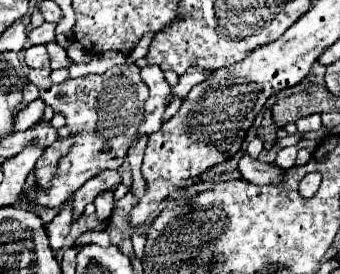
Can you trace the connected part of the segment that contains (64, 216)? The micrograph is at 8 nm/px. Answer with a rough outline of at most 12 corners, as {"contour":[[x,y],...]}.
{"contour":[[71,201],[47,225],[51,247],[63,247],[69,235],[73,207]]}

